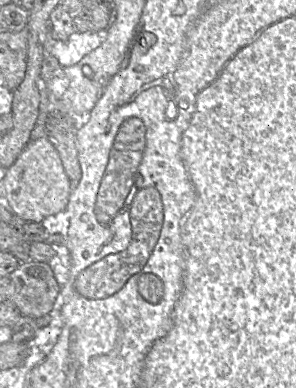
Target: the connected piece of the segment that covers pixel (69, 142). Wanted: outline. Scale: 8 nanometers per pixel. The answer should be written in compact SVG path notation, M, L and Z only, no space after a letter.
M50 112L45 123L45 136L58 151L64 170L70 180L70 194L81 179L77 151L77 129L73 116L67 113Z

